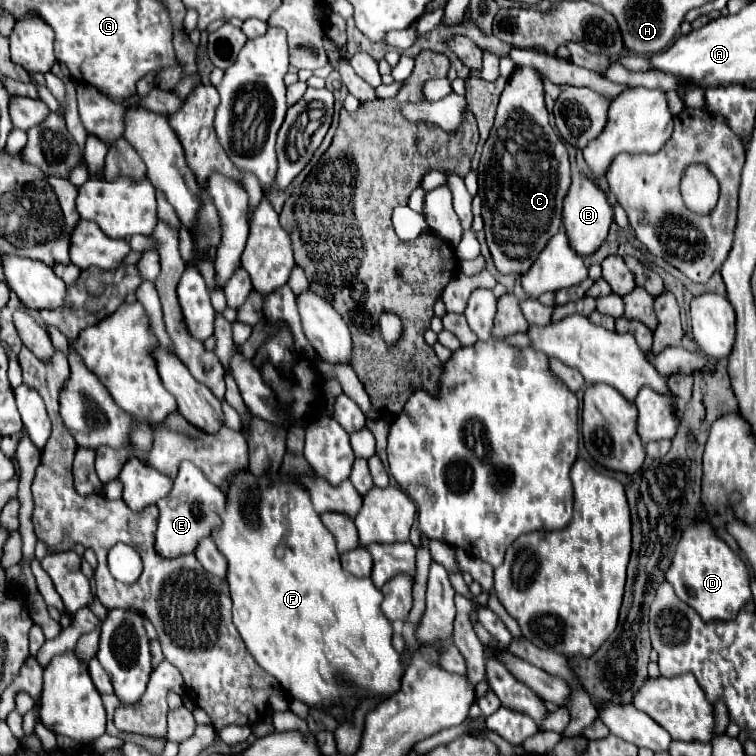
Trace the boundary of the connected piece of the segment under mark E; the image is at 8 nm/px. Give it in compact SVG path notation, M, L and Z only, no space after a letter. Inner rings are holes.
M182 462L172 492L158 502L158 508L160 520L156 532L156 552L164 558L178 558L182 554L194 554L198 542L210 536L218 524L222 526L220 512L226 510L226 498L218 486L208 482L198 466L192 462ZM182 498L186 498L186 502L182 502Z

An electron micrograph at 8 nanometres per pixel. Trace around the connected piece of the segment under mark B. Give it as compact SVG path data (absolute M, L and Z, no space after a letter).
M578 170L572 172L572 186L564 198L564 226L566 234L570 238L570 246L580 254L580 256L590 256L594 254L600 244L606 240L610 224L612 224L612 208L606 200L606 194L584 174Z

